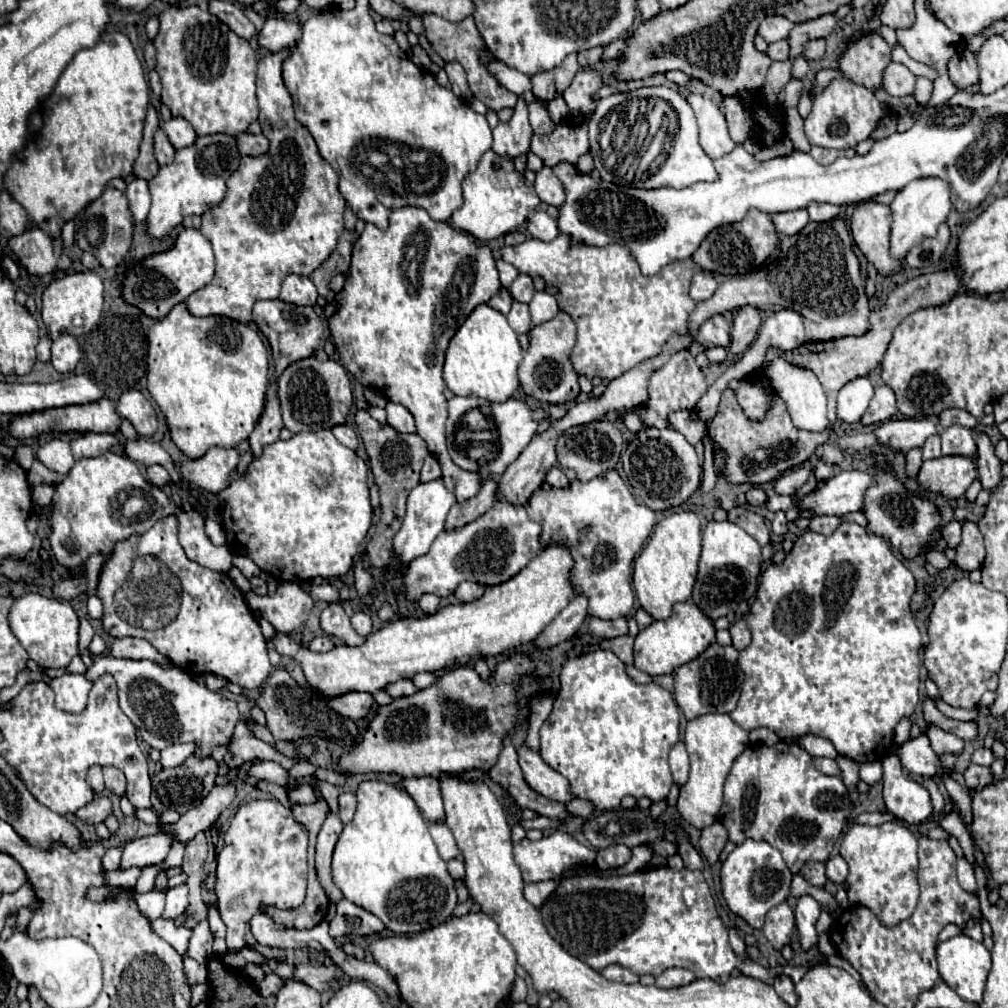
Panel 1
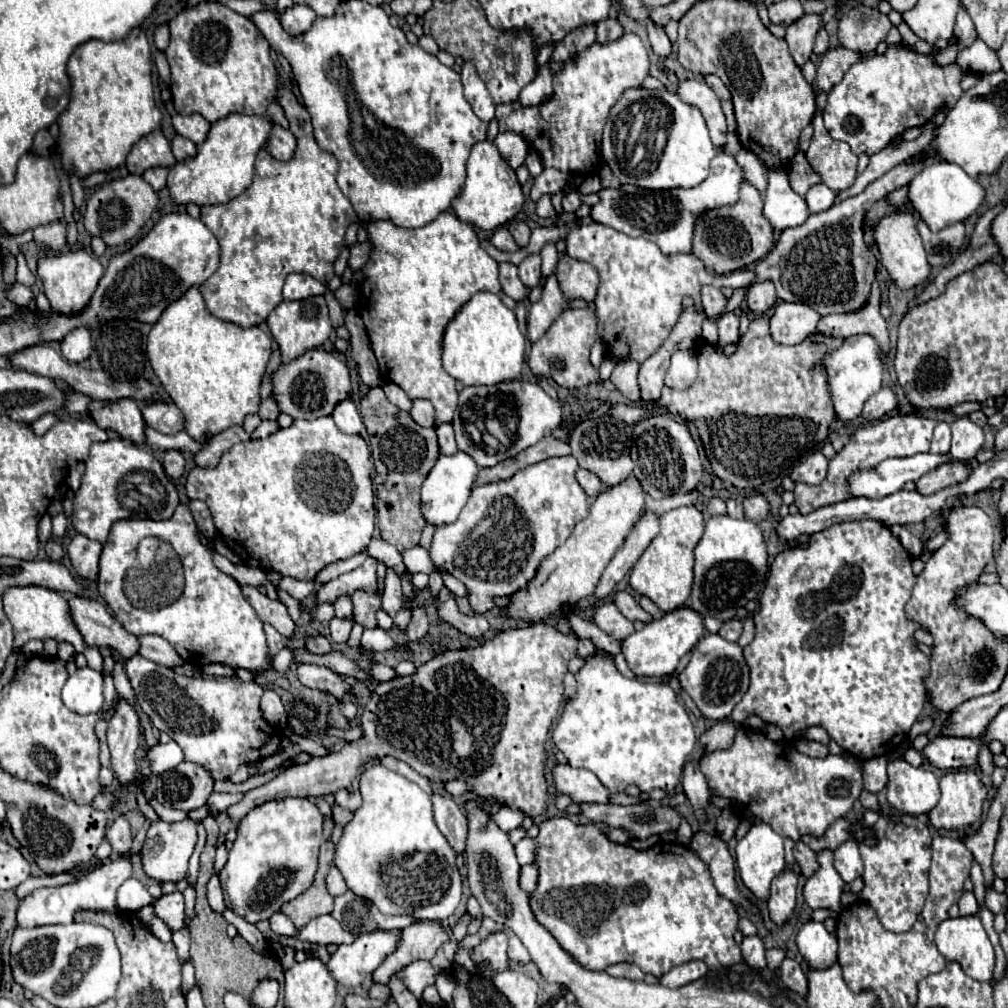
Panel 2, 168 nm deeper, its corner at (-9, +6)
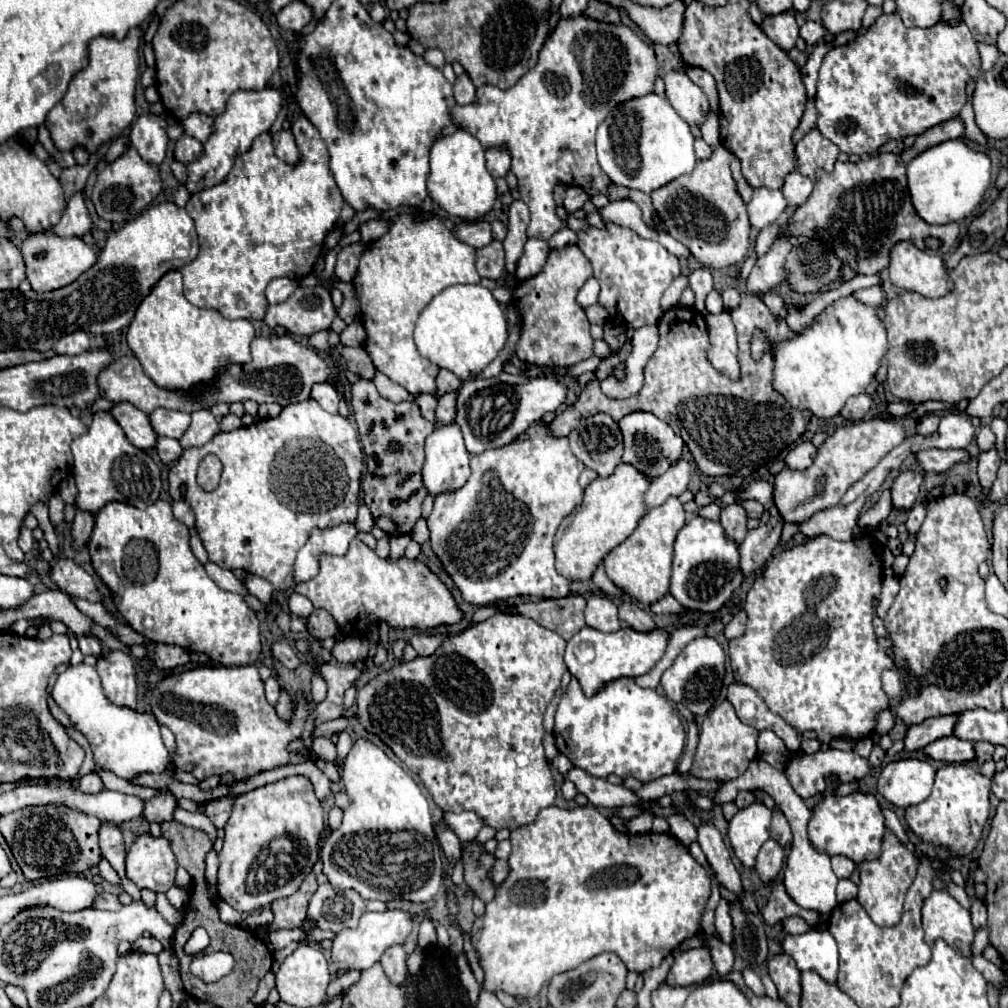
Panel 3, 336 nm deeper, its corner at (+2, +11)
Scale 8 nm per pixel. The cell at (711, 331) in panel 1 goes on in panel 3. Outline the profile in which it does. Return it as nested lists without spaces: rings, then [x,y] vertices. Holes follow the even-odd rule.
[[[722,312],[718,316],[708,314],[706,326],[710,334],[710,350],[708,360],[730,378],[738,378],[738,346],[736,346],[736,328],[730,318],[730,312]]]

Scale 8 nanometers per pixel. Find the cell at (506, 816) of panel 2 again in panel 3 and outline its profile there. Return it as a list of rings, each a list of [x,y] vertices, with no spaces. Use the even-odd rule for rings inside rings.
[[[444,812],[444,820],[458,834],[460,842],[474,840],[476,834],[480,832],[480,828],[484,826],[484,820],[480,820],[480,816],[476,816],[476,812],[460,812],[460,814]]]

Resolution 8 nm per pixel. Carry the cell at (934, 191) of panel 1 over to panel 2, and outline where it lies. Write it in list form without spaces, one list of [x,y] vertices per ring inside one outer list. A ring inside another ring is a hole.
[[[931,161],[909,185],[909,201],[921,213],[931,231],[941,231],[953,223],[965,221],[971,217],[983,203],[985,189],[979,179],[969,177],[957,163],[949,161]]]

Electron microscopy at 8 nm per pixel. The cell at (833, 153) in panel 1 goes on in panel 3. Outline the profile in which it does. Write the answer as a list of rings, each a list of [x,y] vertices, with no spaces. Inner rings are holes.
[[[812,128],[798,144],[798,172],[816,180],[816,170],[832,172],[834,162],[838,160],[838,146],[824,138],[816,128]]]

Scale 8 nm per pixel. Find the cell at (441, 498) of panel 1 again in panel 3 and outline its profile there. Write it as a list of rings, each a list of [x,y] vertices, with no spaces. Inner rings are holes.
[[[446,424],[436,428],[428,438],[426,438],[426,462],[422,468],[422,480],[430,496],[438,496],[440,492],[454,492],[456,488],[462,488],[470,476],[470,466],[468,466],[470,454],[464,448],[462,434],[456,424]]]

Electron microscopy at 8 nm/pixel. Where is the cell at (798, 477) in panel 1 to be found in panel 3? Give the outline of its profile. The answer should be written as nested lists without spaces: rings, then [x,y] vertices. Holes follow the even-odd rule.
[[[802,442],[798,444],[796,448],[792,448],[786,456],[786,466],[792,468],[792,470],[804,470],[804,468],[810,468],[812,462],[814,462],[814,456],[816,456],[816,448],[812,446],[812,442]]]

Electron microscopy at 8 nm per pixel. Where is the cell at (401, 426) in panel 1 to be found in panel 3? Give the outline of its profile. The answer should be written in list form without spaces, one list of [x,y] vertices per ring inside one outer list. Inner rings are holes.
[[[420,394],[420,396],[414,398],[414,404],[420,408],[420,414],[422,414],[426,420],[434,422],[434,408],[436,408],[436,404],[438,404],[438,400],[436,400],[434,396],[430,396],[430,394]]]

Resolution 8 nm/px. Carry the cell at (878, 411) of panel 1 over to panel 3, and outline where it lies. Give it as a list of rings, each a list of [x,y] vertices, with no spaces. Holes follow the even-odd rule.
[[[868,394],[852,396],[852,398],[846,402],[846,406],[842,408],[840,414],[842,414],[846,420],[860,420],[860,418],[864,418],[864,416],[868,414],[870,406],[872,406],[872,396],[868,396]]]

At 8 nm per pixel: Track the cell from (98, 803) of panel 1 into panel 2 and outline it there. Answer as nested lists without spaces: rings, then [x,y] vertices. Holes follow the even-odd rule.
[[[117,697],[113,703],[113,717],[109,719],[107,741],[111,749],[111,769],[121,785],[129,785],[137,779],[135,751],[139,747],[139,715],[135,707],[125,699]]]

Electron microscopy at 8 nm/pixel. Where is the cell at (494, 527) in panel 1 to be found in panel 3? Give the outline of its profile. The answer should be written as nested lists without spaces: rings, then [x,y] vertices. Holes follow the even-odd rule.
[[[536,422],[508,446],[498,450],[486,450],[480,456],[472,456],[470,468],[472,474],[468,482],[460,490],[438,494],[434,498],[432,514],[428,516],[432,550],[458,586],[462,598],[472,606],[486,606],[516,596],[568,596],[570,582],[556,572],[552,550],[552,540],[562,518],[566,518],[582,502],[582,488],[578,484],[578,476],[584,470],[584,464],[574,458],[568,440],[554,438],[548,426]]]

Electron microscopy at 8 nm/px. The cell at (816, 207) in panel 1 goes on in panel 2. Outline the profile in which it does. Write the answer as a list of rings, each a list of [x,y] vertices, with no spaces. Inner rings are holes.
[[[817,183],[805,193],[805,203],[811,213],[821,213],[833,205],[833,197],[835,197],[835,193],[831,189],[827,189],[827,185]]]

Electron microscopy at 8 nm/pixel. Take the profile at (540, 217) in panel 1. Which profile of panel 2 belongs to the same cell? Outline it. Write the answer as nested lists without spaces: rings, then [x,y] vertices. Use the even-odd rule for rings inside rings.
[[[545,245],[541,249],[541,259],[543,259],[543,265],[541,265],[541,273],[543,277],[551,277],[557,269],[557,261],[559,261],[559,253],[555,249],[555,245]]]

